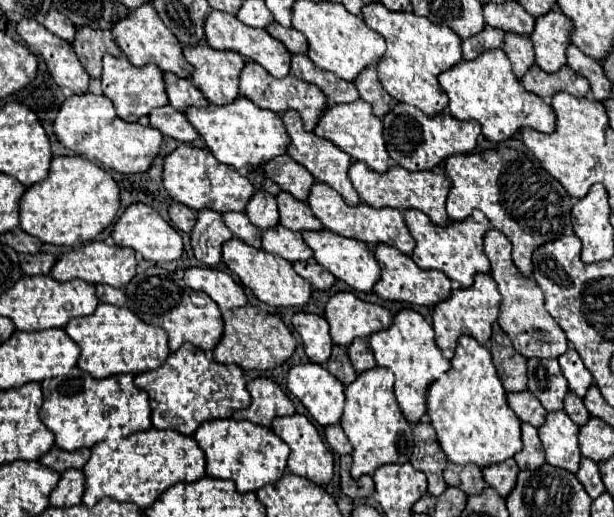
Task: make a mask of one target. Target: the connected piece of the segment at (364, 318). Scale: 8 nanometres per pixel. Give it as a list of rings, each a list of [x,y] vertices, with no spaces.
[[[343,291],[327,301],[325,319],[331,327],[331,339],[337,345],[349,345],[357,337],[367,339],[371,333],[389,327],[393,315],[385,307]]]

